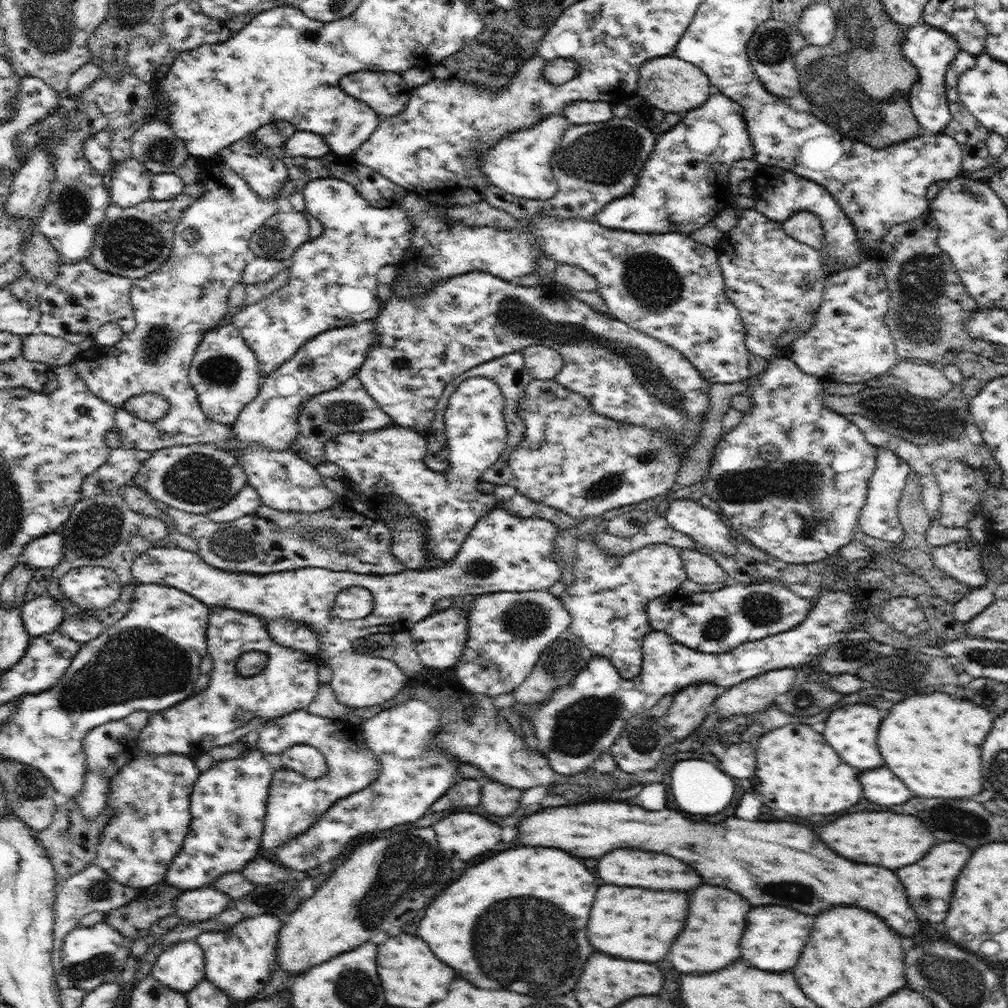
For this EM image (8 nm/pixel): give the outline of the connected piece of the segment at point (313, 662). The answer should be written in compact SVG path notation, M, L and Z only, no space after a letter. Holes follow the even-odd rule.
M218 606L211 608L206 638L207 652L212 656L213 669L209 673L208 688L166 710L150 713L148 724L138 735L138 750L153 755L180 753L194 758L199 754L206 754L208 750L216 748L216 746L226 746L242 740L248 732L258 730L273 718L290 714L296 710L306 710L322 686L317 675L318 659L315 655L278 644L268 634L265 624L264 618L251 612L240 612L233 608ZM251 650L268 653L269 659L265 671L252 676L240 675L236 669L236 662L244 652Z

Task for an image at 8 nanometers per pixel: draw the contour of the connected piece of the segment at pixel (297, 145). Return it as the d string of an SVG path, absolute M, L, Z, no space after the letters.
M296 131L283 144L283 152L290 158L305 156L306 158L326 157L331 154L323 136L308 131Z

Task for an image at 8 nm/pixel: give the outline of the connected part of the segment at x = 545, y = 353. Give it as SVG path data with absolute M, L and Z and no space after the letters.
M530 345L521 350L526 370L538 380L552 380L563 368L561 354L544 345Z

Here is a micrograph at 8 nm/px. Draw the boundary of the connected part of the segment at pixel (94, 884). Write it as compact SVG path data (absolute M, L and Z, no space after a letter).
M96 862L90 863L84 870L69 876L63 880L60 890L57 891L56 904L54 909L54 928L52 940L52 968L56 985L60 990L73 987L68 976L64 976L62 968L62 947L66 935L75 928L81 926L82 919L92 912L109 912L130 903L141 892L140 888L134 888L116 882L107 872L105 873Z

